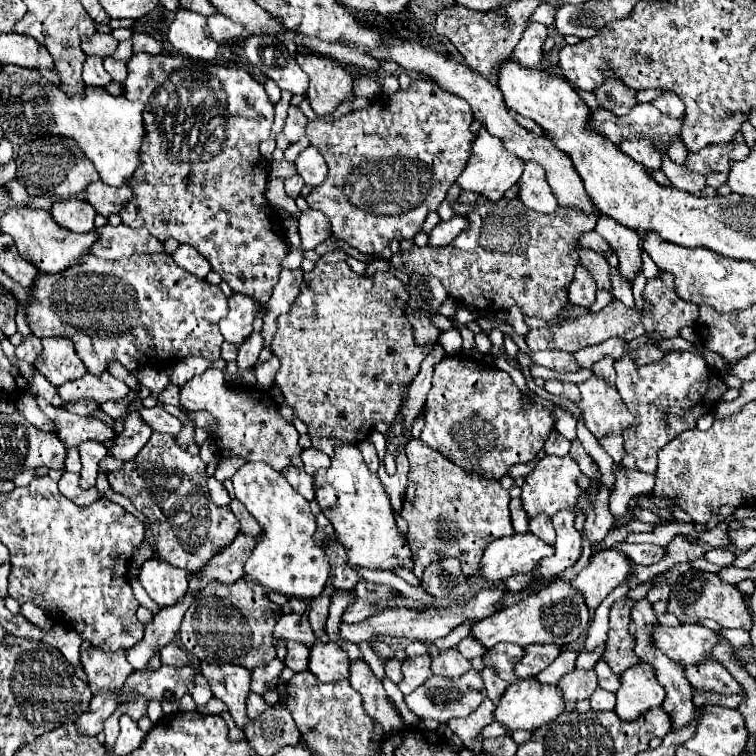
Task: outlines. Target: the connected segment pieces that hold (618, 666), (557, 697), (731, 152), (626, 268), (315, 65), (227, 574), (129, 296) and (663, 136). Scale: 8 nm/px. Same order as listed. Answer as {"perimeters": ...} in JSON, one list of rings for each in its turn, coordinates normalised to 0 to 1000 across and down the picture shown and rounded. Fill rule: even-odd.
{"perimeters":[[[[819,792],[808,800],[806,813],[806,845],[800,851],[798,874],[806,877],[808,888],[821,896],[827,885],[848,877],[848,872],[840,866],[837,853],[840,845],[832,840],[832,808],[843,795],[837,792]]],[[[702,896],[702,898],[689,898],[671,909],[660,933],[652,940],[652,948],[671,964],[671,970],[679,970],[684,964],[708,967],[731,954],[737,946],[742,946],[745,938],[747,927],[742,927],[742,914],[734,906],[716,906],[708,896]]],[[[975,181],[975,187],[970,189],[959,189],[959,192],[935,192],[933,197],[927,197],[925,202],[911,202],[906,221],[911,221],[911,226],[917,229],[927,229],[927,231],[938,231],[938,229],[964,229],[967,218],[964,213],[978,213],[985,210],[991,205],[991,194],[985,189],[983,181]]],[[[803,284],[792,287],[787,306],[806,321],[806,327],[819,340],[819,364],[829,366],[832,377],[837,377],[840,366],[851,353],[845,311],[837,308],[837,303],[829,303],[827,298],[811,292]]],[[[390,70],[390,78],[398,86],[398,91],[409,99],[406,128],[411,134],[411,142],[422,155],[427,155],[427,152],[443,149],[454,134],[467,134],[470,126],[467,126],[467,102],[448,83],[419,73],[422,70]]],[[[313,708],[308,721],[292,726],[292,731],[287,731],[287,737],[282,737],[269,758],[263,763],[255,763],[250,769],[250,782],[266,782],[276,769],[287,766],[292,771],[311,771],[319,766],[319,755],[324,742],[329,739],[329,734],[335,731],[335,724],[345,718],[345,710],[329,710],[329,708]]],[[[115,335],[107,340],[107,348],[104,351],[94,351],[91,356],[81,358],[81,361],[52,361],[41,377],[41,390],[38,390],[38,398],[36,398],[36,406],[33,406],[33,425],[36,430],[41,433],[44,443],[46,446],[91,446],[99,451],[99,462],[102,462],[102,470],[107,472],[107,478],[112,480],[115,491],[123,493],[123,496],[134,496],[142,491],[144,485],[144,478],[157,478],[168,491],[179,491],[184,488],[187,483],[208,483],[210,478],[210,485],[221,485],[226,483],[229,478],[237,478],[242,472],[250,472],[250,470],[266,470],[271,472],[274,478],[287,478],[290,470],[292,470],[292,454],[295,454],[295,443],[290,438],[290,425],[300,417],[303,406],[300,406],[300,393],[295,390],[295,385],[287,380],[287,377],[276,377],[271,369],[263,369],[263,366],[255,366],[250,358],[245,358],[242,353],[237,353],[226,337],[221,335],[189,335],[189,337],[176,337],[171,343],[160,343],[160,345],[139,345],[139,343],[128,343],[126,337]]],[[[845,136],[824,155],[800,144],[784,147],[784,157],[784,171],[800,176],[800,181],[806,181],[813,192],[819,192],[824,181],[856,179],[866,197],[872,197],[872,192],[882,194],[888,184],[901,176],[901,157],[880,155],[861,136]]]]}

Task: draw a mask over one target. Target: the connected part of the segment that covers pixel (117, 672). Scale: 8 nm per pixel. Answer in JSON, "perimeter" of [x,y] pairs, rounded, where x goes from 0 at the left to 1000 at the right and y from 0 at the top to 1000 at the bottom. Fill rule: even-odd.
{"perimeter":[[[126,856],[107,864],[107,880],[115,890],[115,906],[123,919],[157,917],[165,896],[176,888],[165,864],[136,864]]]}

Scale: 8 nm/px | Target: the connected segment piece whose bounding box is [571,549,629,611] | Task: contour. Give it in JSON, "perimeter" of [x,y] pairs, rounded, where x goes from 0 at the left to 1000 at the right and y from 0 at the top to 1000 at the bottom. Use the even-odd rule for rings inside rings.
{"perimeter":[[[800,726],[782,737],[779,747],[755,769],[755,774],[771,784],[776,803],[784,808],[829,761],[829,734],[813,726]]]}

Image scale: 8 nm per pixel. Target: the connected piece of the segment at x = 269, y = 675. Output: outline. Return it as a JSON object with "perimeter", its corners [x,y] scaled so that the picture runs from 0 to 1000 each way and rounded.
{"perimeter":[[[361,872],[356,880],[351,882],[340,882],[335,890],[332,890],[332,914],[335,917],[343,917],[343,919],[351,919],[356,914],[356,903],[364,901],[372,888],[374,888],[374,877],[369,872]]]}

